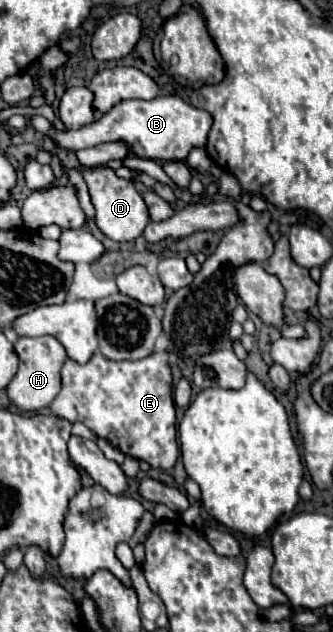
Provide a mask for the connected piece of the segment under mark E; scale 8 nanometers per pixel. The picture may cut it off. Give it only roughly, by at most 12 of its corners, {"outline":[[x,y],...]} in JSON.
{"outline":[[167,354],[67,360],[51,412],[123,454],[179,458]]}

